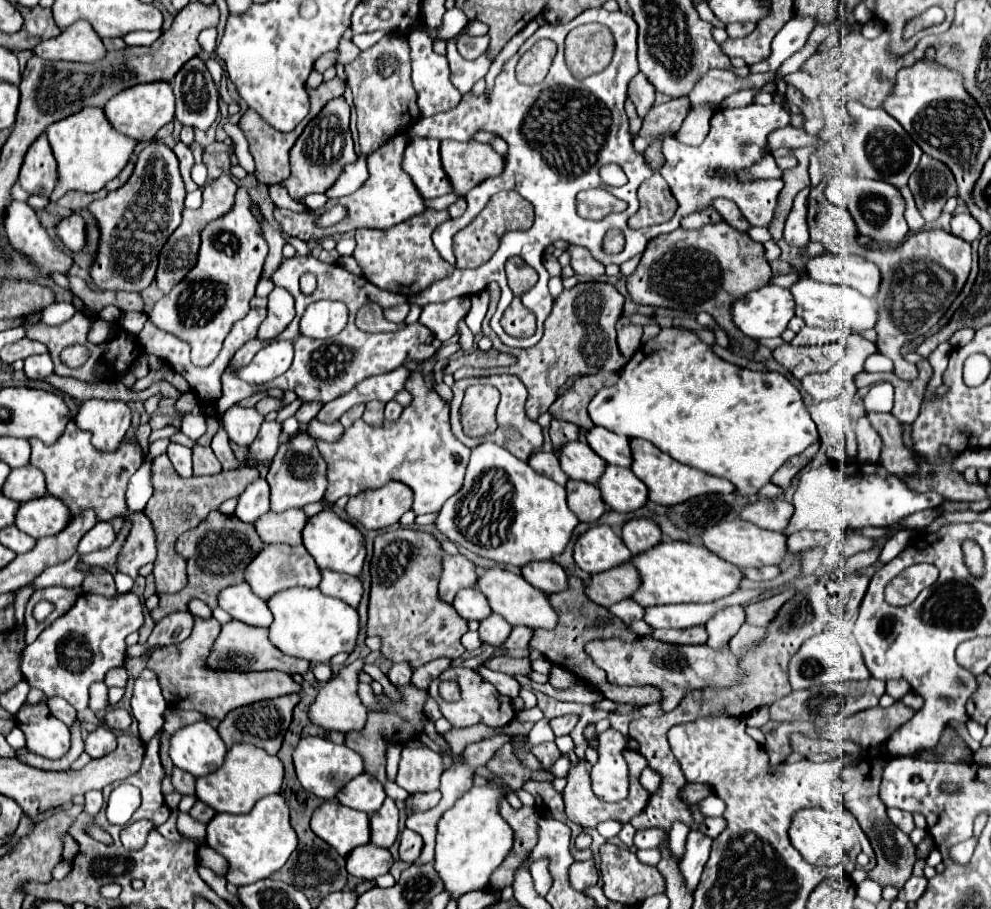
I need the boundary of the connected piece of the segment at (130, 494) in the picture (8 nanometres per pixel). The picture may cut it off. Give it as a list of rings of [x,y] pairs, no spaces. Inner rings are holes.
[[[145,461],[137,469],[137,473],[131,477],[131,481],[129,481],[129,487],[127,487],[127,503],[135,511],[143,509],[147,505],[149,497],[153,495],[153,485],[151,485],[153,471],[151,471],[151,467],[153,467],[153,461]]]

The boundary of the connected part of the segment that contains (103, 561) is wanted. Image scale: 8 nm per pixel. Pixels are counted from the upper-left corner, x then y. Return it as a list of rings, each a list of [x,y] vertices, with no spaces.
[[[125,519],[125,527],[123,527],[123,531],[121,531],[121,533],[117,533],[117,539],[115,539],[115,543],[113,543],[111,547],[103,549],[103,551],[97,551],[97,553],[81,555],[81,557],[79,557],[79,563],[81,563],[81,565],[101,565],[101,567],[105,567],[109,573],[117,573],[117,569],[113,567],[113,563],[115,563],[115,561],[113,561],[113,557],[119,553],[121,543],[125,541],[125,537],[127,537],[129,529],[131,529],[131,525],[129,525],[129,521]]]

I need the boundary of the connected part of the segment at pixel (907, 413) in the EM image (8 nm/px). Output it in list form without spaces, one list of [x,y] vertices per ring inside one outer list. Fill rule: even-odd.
[[[927,359],[917,363],[919,369],[919,379],[911,381],[911,383],[899,383],[899,379],[895,375],[891,375],[891,383],[895,387],[895,405],[893,405],[893,415],[905,425],[911,425],[921,409],[921,399],[923,399],[923,391],[925,385],[933,373],[931,365]]]

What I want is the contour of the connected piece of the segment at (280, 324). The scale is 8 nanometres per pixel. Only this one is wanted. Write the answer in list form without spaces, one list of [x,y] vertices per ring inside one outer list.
[[[275,287],[267,299],[269,299],[269,307],[267,307],[269,315],[261,323],[257,331],[257,339],[275,339],[291,323],[295,315],[293,297],[283,287]]]

